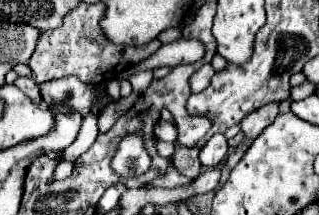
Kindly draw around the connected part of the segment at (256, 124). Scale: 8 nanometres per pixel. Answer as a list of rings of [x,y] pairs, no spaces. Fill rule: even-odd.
[[[269,102],[269,104],[261,106],[259,110],[255,110],[253,114],[249,114],[249,116],[241,122],[243,140],[241,140],[241,144],[235,148],[235,152],[229,156],[227,168],[233,168],[233,166],[241,160],[241,156],[247,152],[247,148],[251,146],[251,142],[275,120],[277,114],[279,114],[279,102]]]

